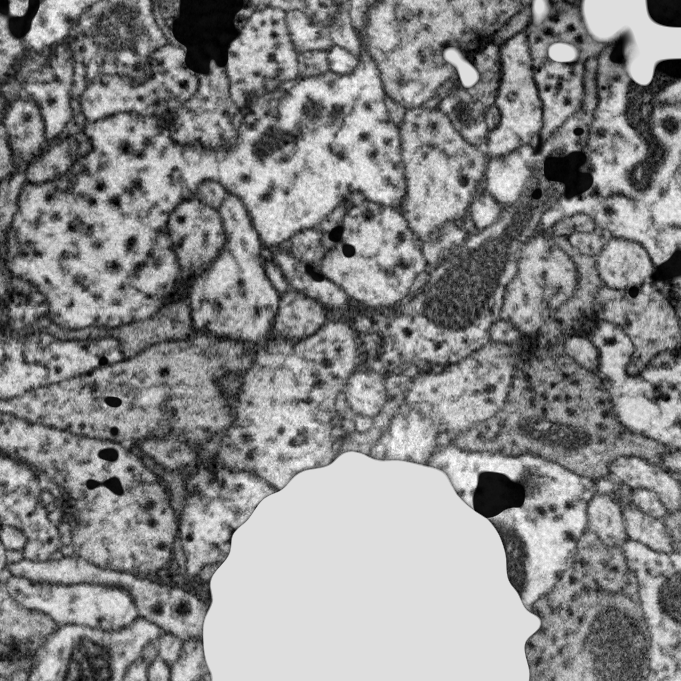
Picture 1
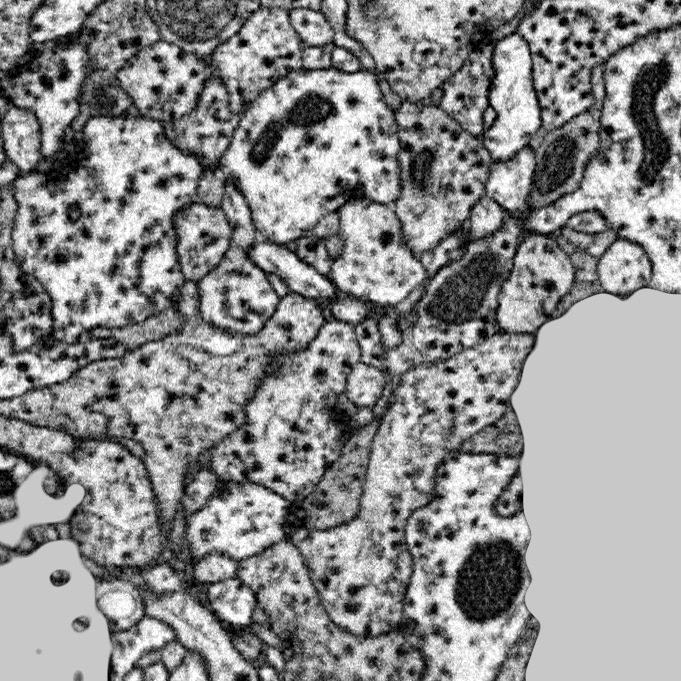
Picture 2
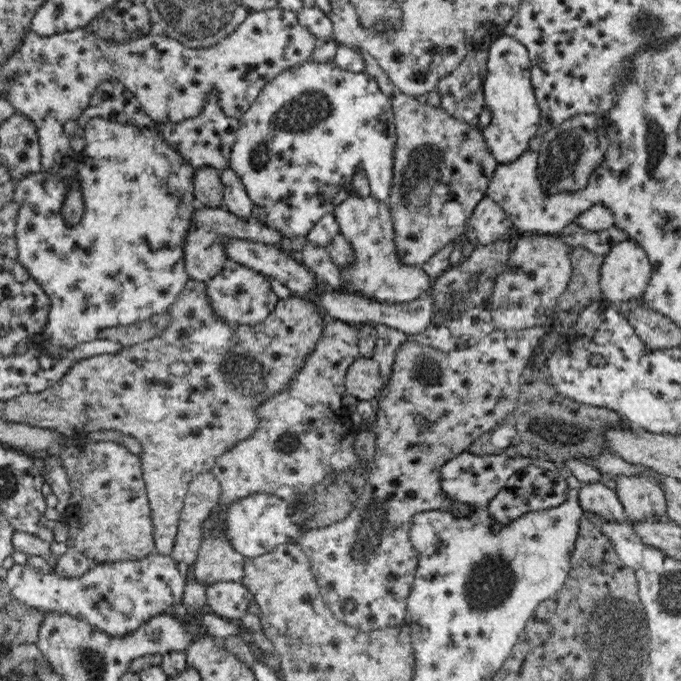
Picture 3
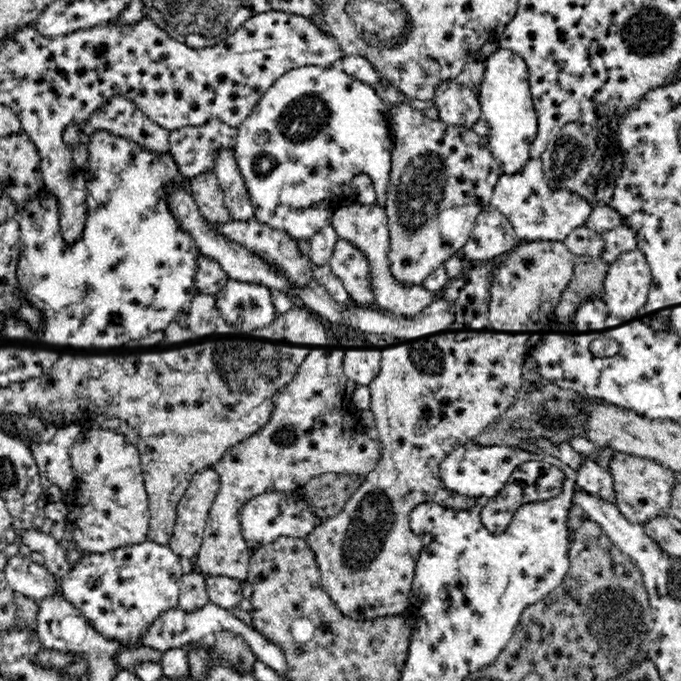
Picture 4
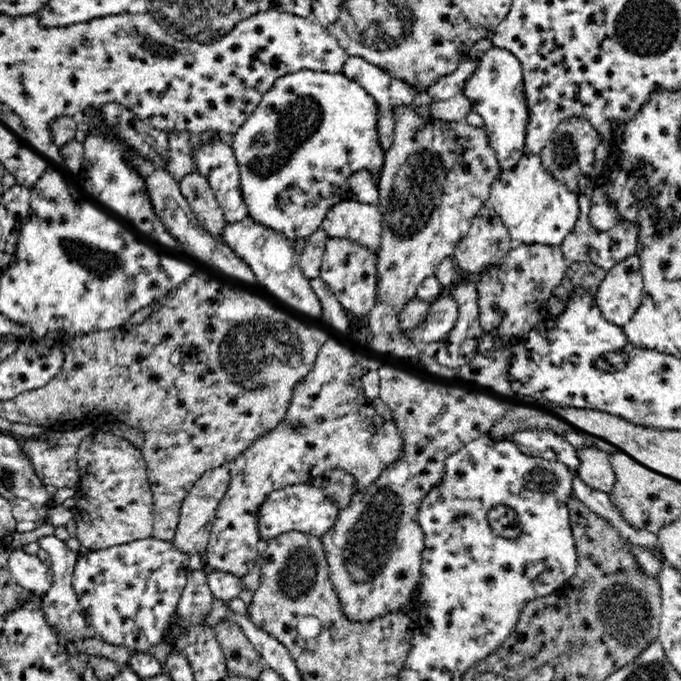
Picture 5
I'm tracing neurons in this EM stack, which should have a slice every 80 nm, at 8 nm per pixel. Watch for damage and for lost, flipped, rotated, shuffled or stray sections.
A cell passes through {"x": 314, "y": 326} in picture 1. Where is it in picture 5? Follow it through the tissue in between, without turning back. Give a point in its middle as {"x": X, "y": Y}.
{"x": 197, "y": 423}

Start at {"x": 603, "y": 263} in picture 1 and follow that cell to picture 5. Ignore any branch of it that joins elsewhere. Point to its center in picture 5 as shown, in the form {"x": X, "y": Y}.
{"x": 620, "y": 294}

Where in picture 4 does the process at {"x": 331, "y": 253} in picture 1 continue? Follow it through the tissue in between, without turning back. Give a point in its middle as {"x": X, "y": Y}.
{"x": 367, "y": 227}

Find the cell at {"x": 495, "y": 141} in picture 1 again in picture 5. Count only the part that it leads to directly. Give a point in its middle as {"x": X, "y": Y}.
{"x": 496, "y": 89}

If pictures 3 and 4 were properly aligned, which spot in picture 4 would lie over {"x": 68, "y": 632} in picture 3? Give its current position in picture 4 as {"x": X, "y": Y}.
{"x": 68, "y": 628}

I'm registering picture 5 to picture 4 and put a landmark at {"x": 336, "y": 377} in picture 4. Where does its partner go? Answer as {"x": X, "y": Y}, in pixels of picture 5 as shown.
{"x": 348, "y": 367}

